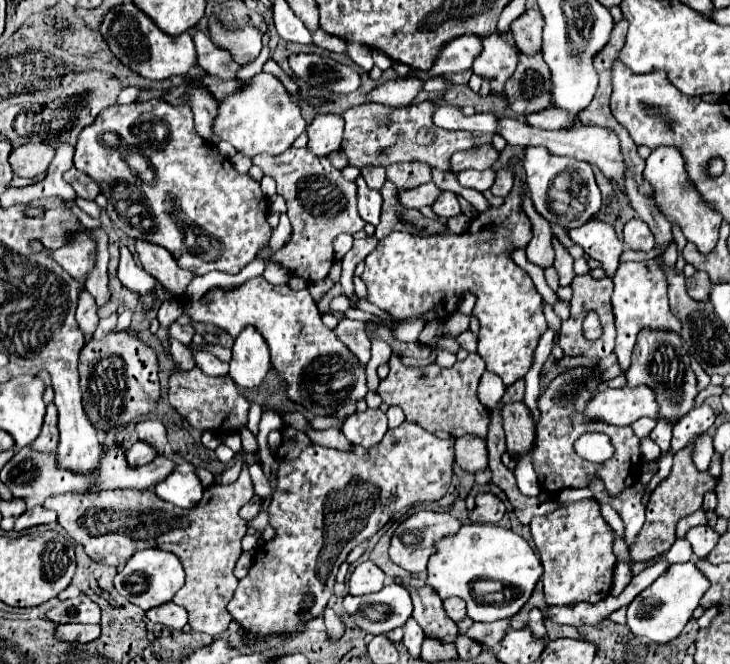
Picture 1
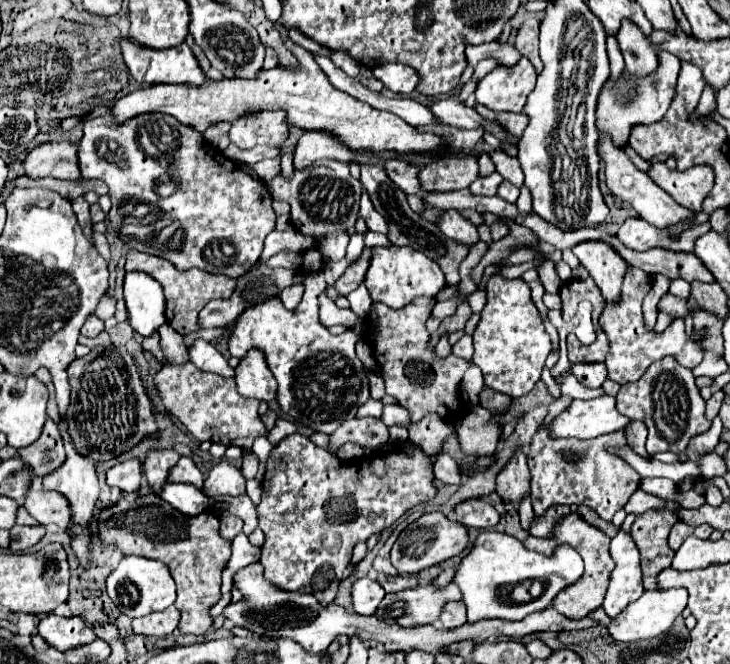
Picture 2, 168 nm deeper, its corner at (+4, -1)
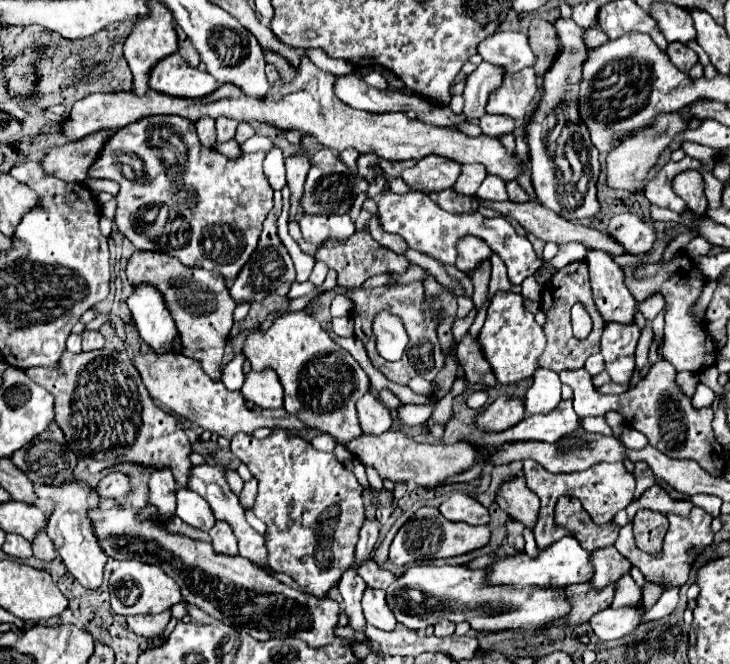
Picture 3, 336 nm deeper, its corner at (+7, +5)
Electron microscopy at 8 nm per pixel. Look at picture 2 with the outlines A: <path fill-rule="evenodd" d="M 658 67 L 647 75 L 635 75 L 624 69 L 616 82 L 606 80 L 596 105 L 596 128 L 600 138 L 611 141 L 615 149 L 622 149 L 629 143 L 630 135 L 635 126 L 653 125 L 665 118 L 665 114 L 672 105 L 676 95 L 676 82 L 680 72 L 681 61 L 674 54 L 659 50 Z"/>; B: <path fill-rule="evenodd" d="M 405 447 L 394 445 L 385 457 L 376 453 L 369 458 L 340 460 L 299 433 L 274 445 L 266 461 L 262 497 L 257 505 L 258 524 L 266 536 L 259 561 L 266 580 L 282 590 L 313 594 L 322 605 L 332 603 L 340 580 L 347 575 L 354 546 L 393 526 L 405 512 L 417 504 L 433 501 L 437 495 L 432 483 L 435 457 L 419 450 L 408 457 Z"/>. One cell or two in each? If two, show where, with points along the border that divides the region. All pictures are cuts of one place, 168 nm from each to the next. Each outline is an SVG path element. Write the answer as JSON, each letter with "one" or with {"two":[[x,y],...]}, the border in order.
{"A":"one","B":"one"}

